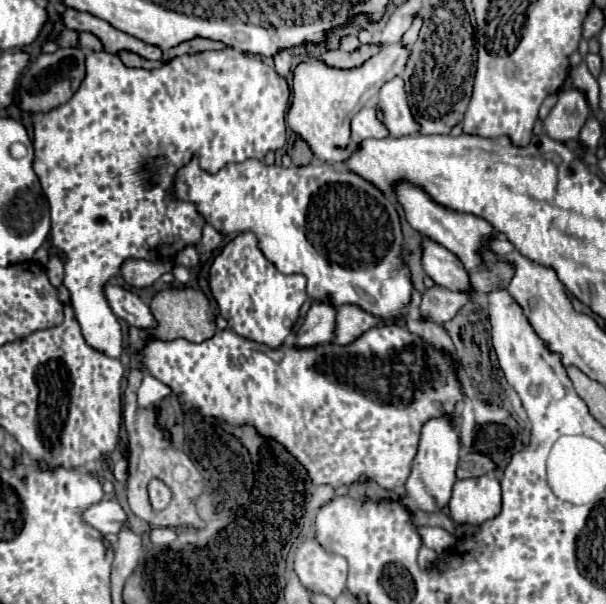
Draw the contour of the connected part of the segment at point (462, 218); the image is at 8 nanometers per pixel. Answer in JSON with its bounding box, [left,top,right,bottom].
[395,182,493,270]

